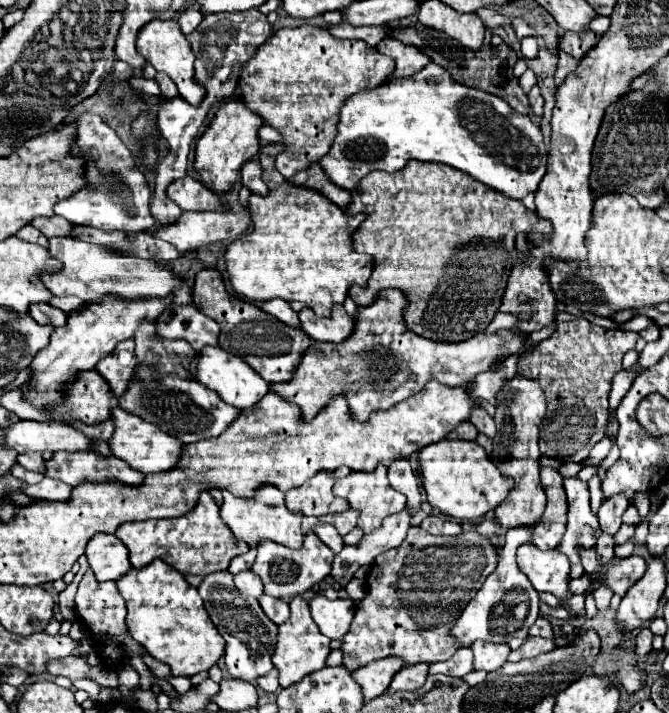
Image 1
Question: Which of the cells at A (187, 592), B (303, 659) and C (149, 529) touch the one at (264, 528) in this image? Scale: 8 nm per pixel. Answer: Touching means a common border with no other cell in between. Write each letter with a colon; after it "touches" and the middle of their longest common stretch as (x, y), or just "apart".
A: apart
B: apart
C: touches (230, 529)

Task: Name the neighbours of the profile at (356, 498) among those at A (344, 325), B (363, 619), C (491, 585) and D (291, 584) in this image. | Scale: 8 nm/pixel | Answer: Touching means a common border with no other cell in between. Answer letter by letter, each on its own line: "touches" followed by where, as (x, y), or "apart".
A: apart
B: apart
C: apart
D: apart

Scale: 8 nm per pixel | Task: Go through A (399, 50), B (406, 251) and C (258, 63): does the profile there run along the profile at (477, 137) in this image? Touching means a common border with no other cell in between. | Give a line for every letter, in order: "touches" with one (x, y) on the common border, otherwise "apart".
A: touches (411, 75)
B: touches (443, 164)
C: touches (338, 115)

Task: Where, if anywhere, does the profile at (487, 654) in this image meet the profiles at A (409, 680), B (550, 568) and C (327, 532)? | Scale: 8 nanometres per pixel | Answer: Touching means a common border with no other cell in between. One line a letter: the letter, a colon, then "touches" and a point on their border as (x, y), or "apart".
A: apart
B: apart
C: apart

